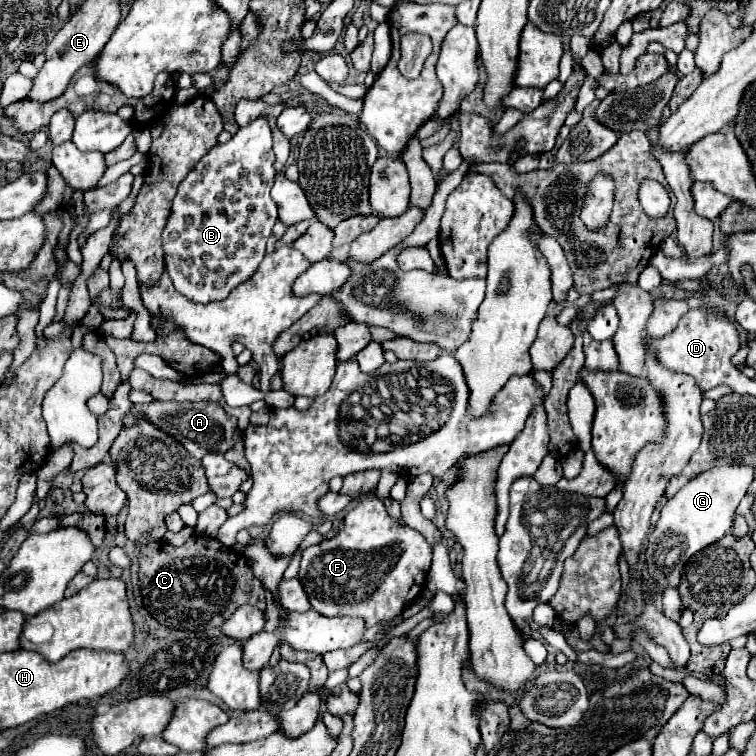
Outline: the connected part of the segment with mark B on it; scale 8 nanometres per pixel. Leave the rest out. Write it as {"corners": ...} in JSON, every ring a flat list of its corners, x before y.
{"corners":[[260,116,248,126,238,128,238,132,226,144,216,144,178,186,168,224,162,232,164,264,174,282,174,288,188,300,200,304,224,300,232,288,236,288,256,272,266,254,266,240,278,218,274,200,270,196,276,174,272,164,272,128,268,124,268,118]]}

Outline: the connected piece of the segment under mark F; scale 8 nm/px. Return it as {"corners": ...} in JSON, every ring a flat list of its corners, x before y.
{"corners":[[378,498,354,504,344,522,346,528,334,538,302,550,298,580,310,598,310,606,322,616,362,618,366,628,390,622,424,592,432,548,420,532,394,522]]}

